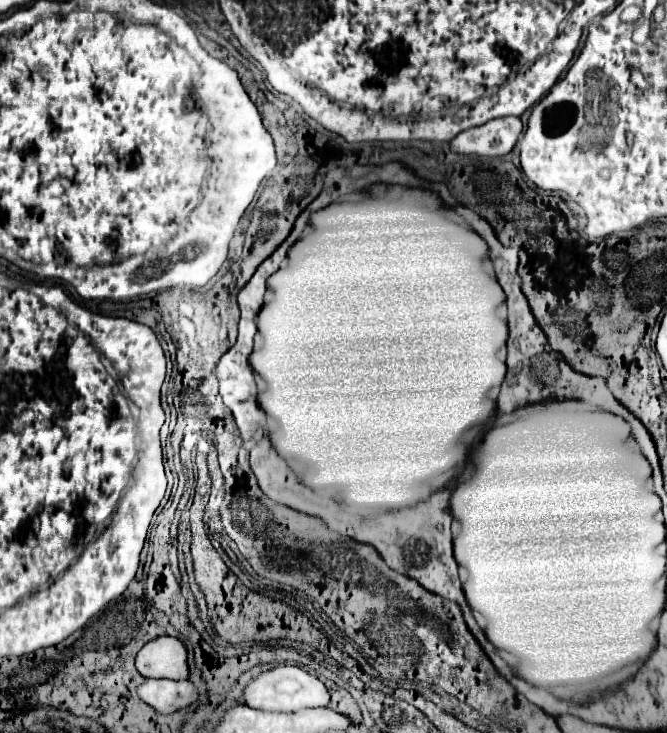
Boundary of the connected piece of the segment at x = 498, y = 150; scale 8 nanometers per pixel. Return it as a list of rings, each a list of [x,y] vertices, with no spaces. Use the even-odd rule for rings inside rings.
[[[500,117],[482,127],[466,129],[450,141],[450,151],[460,155],[502,157],[512,151],[522,133],[520,117]]]

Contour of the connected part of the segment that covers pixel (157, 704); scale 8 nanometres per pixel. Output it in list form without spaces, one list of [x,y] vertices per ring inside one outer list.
[[[146,679],[138,685],[138,697],[160,713],[172,713],[196,701],[196,689],[188,681]]]

